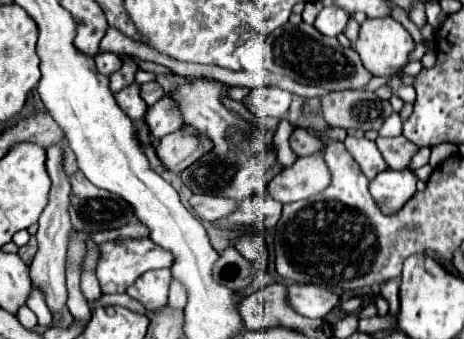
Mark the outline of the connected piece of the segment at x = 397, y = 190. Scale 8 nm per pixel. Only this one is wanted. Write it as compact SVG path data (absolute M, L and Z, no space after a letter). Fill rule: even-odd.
M387 169L369 183L369 193L383 213L397 213L415 195L417 177L413 171Z

